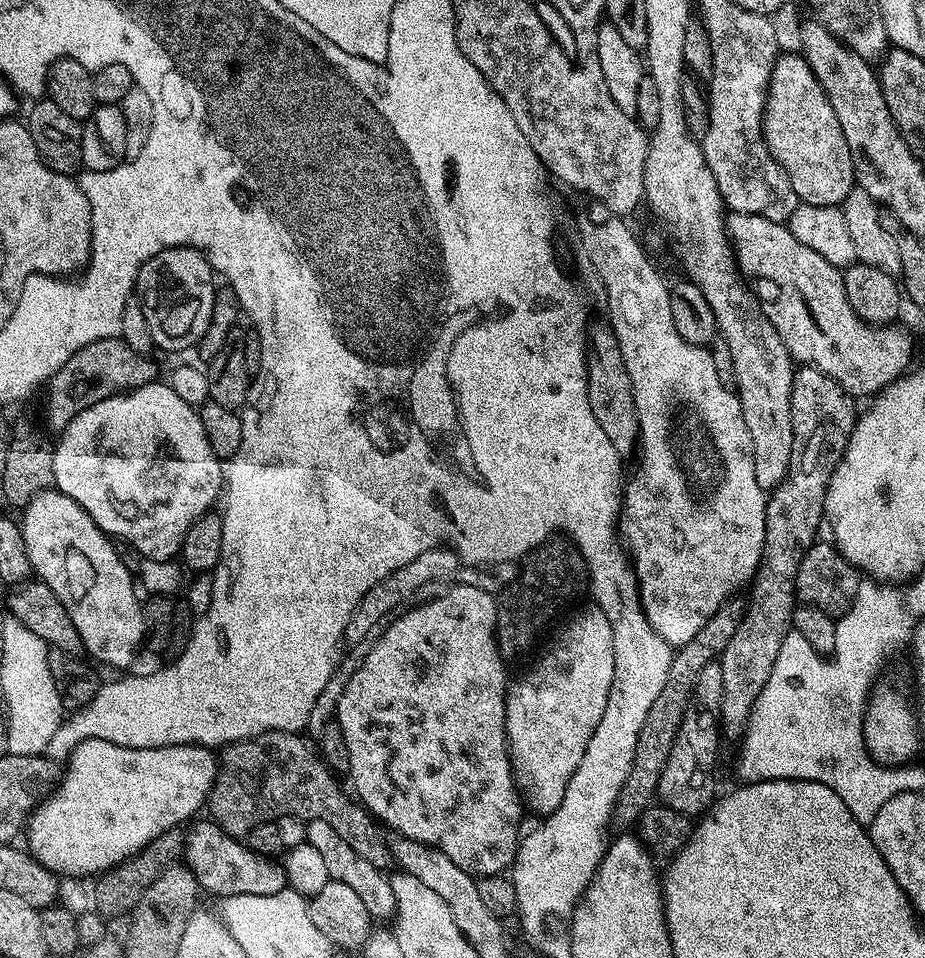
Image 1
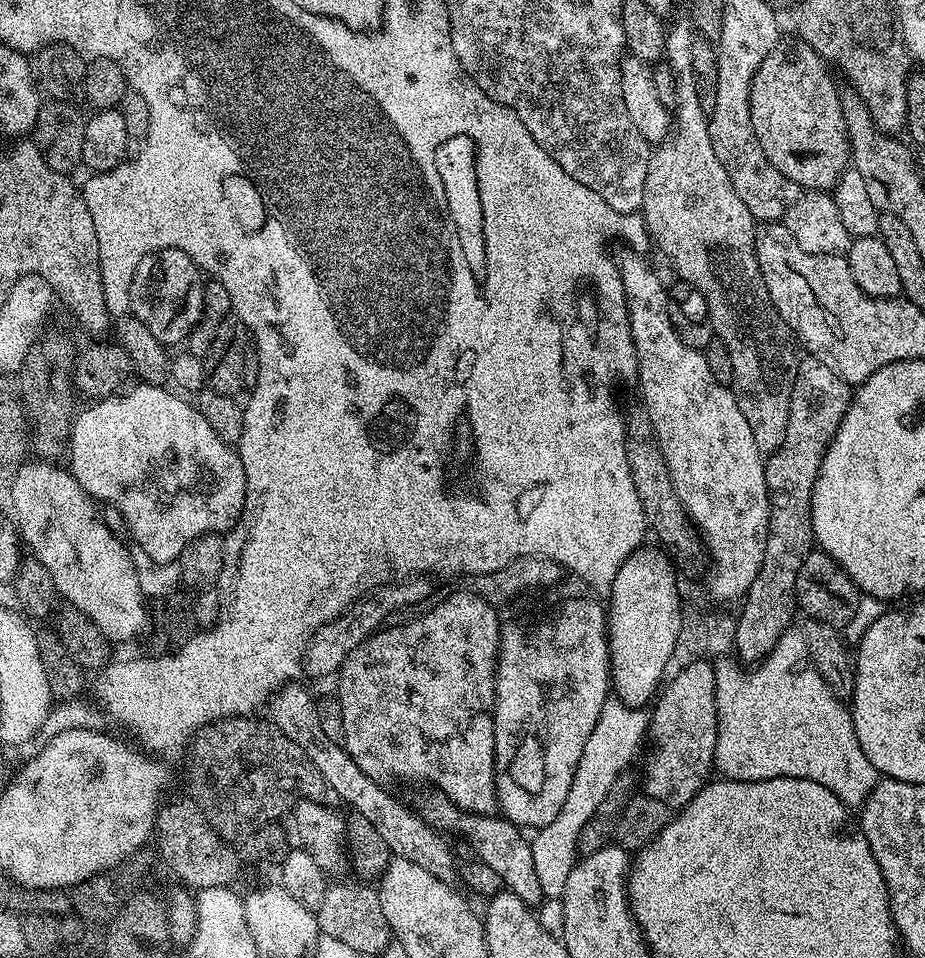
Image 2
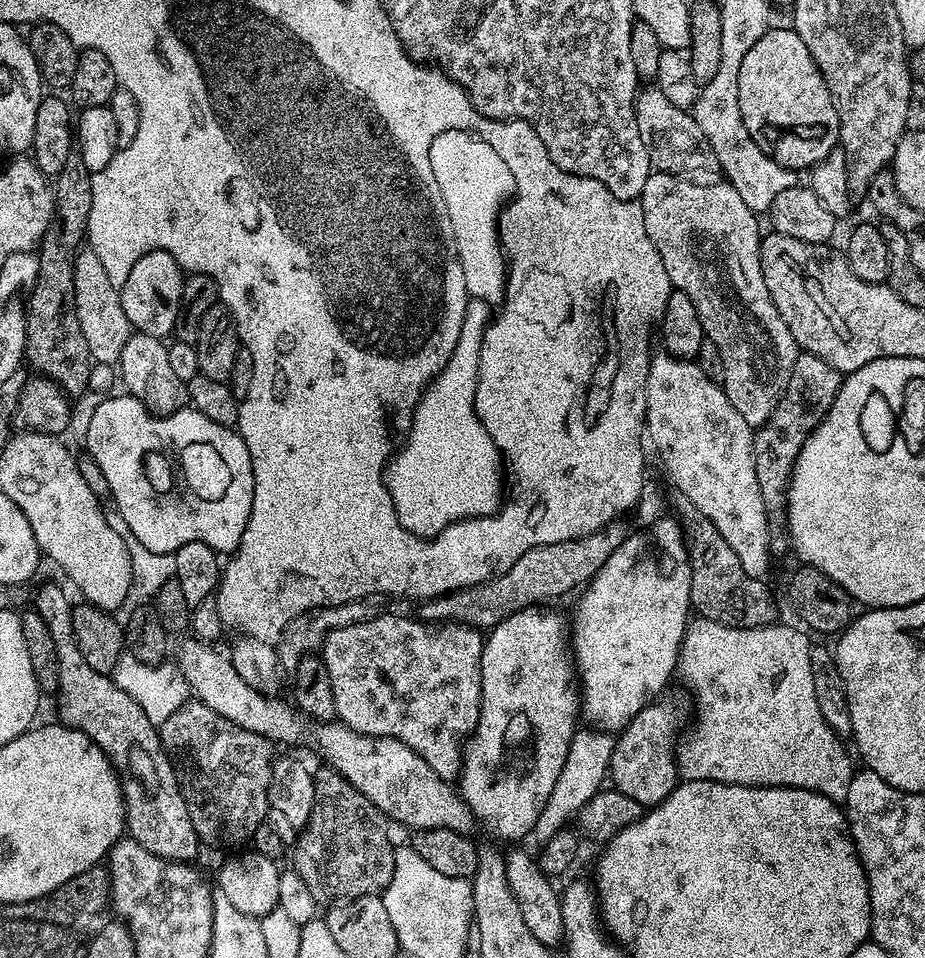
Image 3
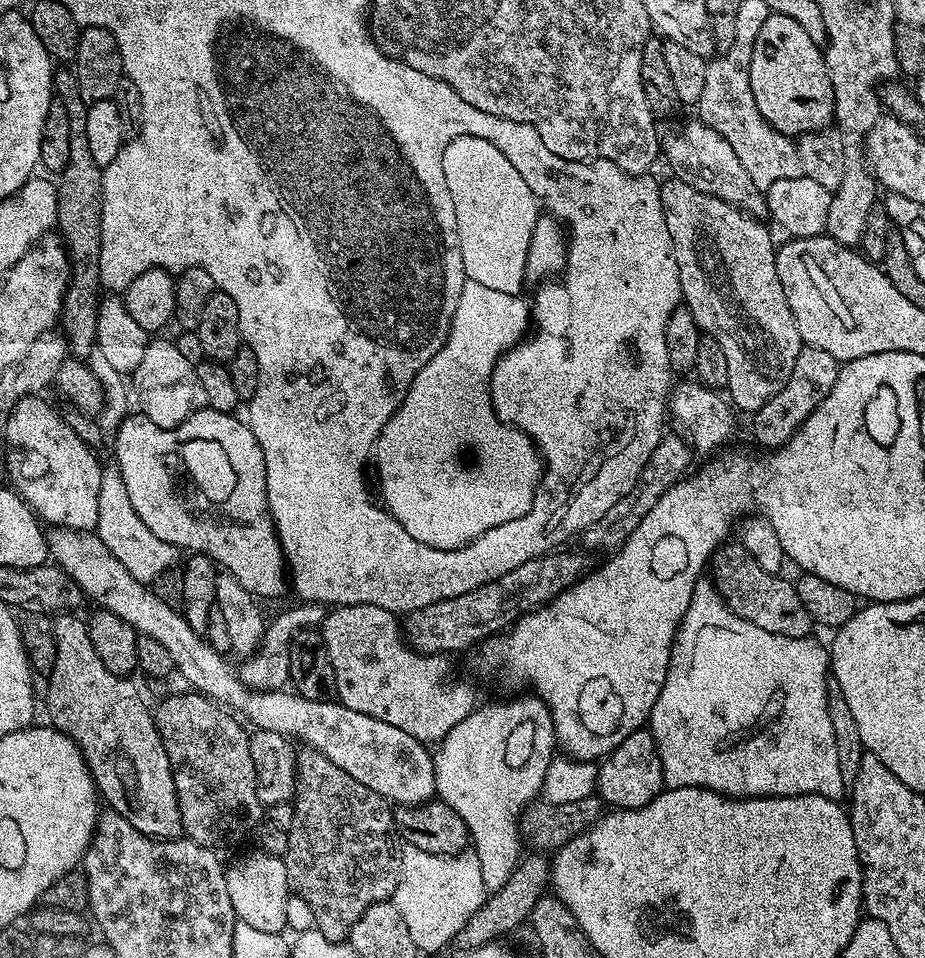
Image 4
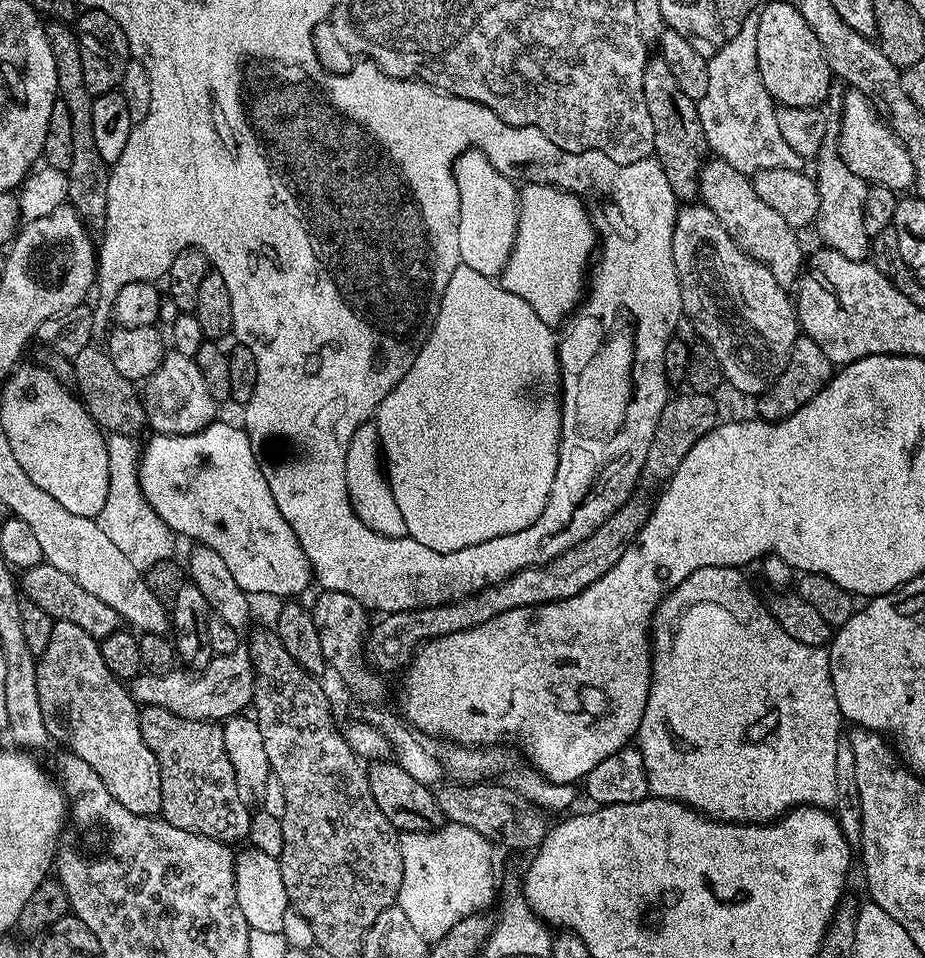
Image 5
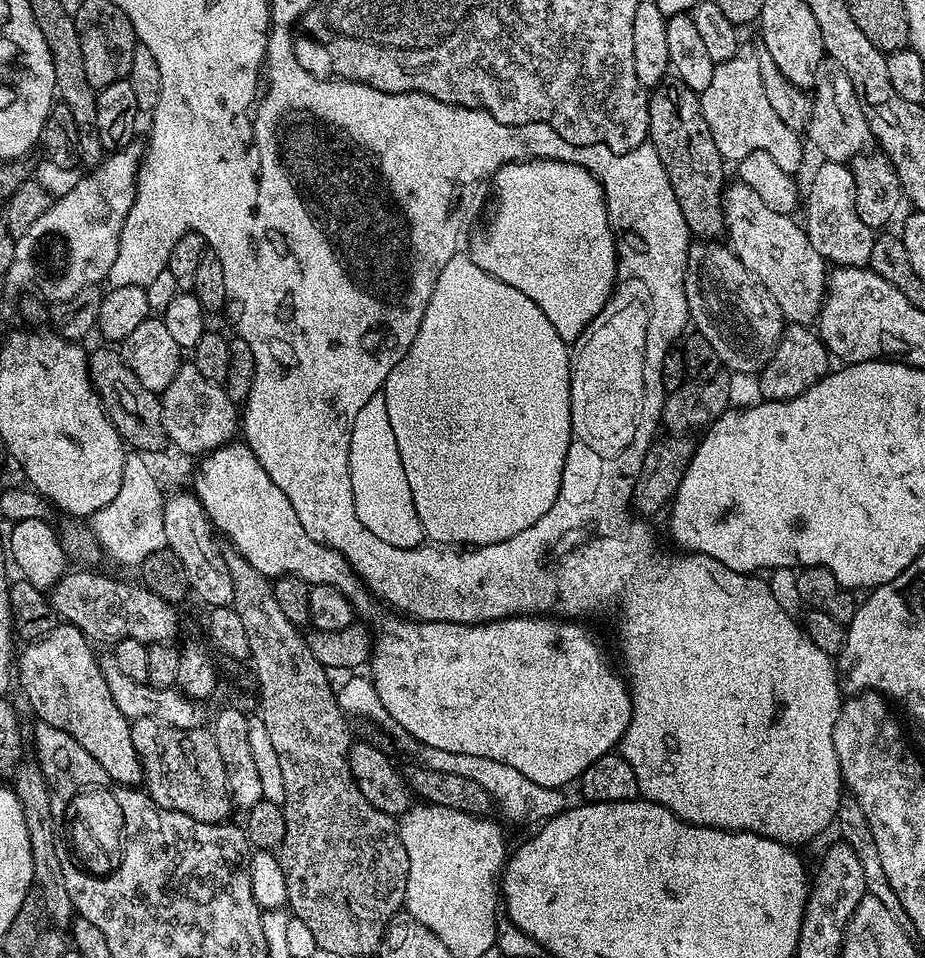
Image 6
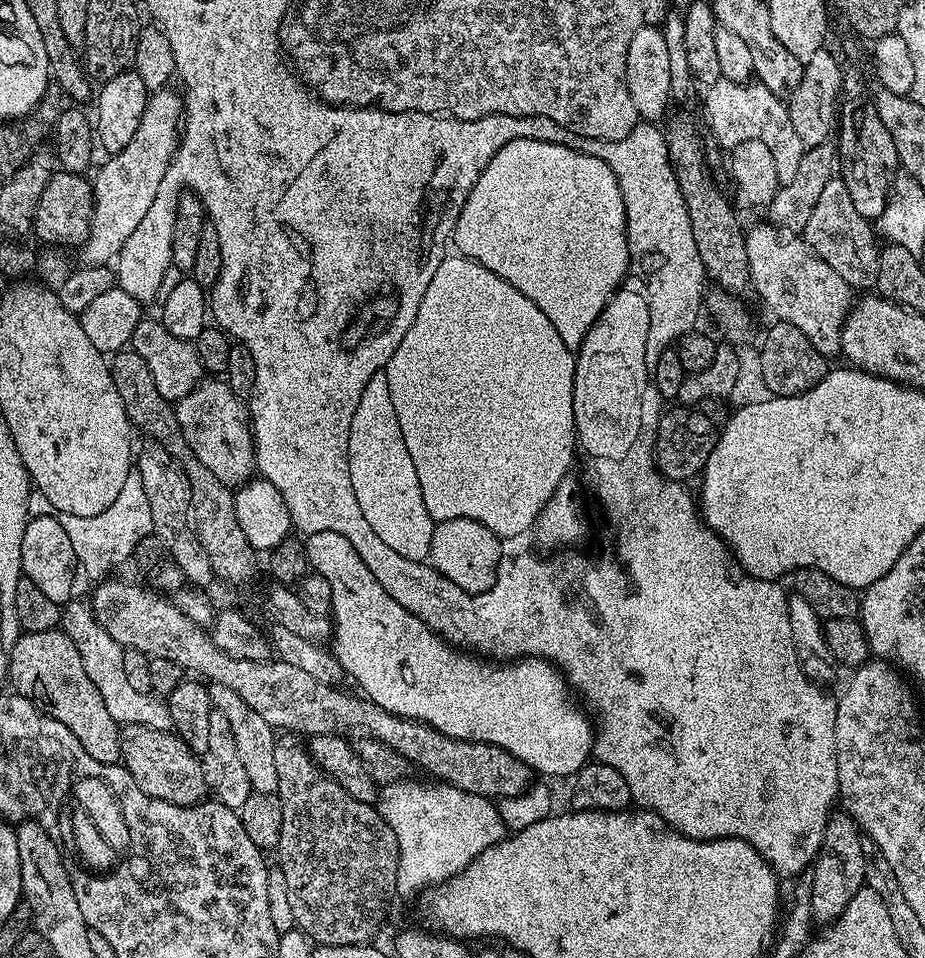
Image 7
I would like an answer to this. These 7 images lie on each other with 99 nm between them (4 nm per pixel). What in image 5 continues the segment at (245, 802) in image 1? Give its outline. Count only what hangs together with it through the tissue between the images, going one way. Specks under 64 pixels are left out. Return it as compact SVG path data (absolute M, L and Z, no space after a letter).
M144 706L140 708L140 729L142 742L150 746L150 754L158 762L160 781L162 782L162 806L160 812L170 826L196 832L200 836L209 836L229 846L247 841L252 812L249 805L238 798L238 782L234 780L234 766L226 754L224 730L219 723L210 720L191 720L182 718L162 706Z

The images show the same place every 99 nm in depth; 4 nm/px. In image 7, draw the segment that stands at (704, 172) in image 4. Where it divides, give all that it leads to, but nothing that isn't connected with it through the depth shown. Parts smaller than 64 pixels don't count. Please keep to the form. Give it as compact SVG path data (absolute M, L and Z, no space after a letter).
M763 222L757 228L748 228L744 237L746 242L746 258L750 258L750 274L752 275L751 287L756 288L756 292L760 295L760 300L776 315L777 321L789 324L790 326L798 326L798 330L802 330L802 334L806 334L806 338L810 338L810 342L814 342L814 350L818 350L825 358L832 358L832 355L837 355L840 352L840 330L842 321L845 320L854 303L854 290L846 283L840 275L831 268L826 266L826 262L822 258L816 256L816 252L804 241L803 235L790 232L785 228L776 227L775 224Z

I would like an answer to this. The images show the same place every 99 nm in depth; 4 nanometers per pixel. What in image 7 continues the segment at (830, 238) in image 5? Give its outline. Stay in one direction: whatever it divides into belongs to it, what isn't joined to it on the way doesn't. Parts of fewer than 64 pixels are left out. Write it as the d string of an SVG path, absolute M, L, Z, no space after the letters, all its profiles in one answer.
M833 178L823 187L802 235L816 256L822 258L826 266L831 266L853 290L868 290L875 285L880 265L881 245L876 244L877 233L874 228L872 233L872 228L869 220L858 214L844 181Z

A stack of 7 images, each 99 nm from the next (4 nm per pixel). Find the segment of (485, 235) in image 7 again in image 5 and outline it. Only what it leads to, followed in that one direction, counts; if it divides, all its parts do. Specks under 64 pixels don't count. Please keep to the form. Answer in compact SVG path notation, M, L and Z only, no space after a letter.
M524 184L519 189L519 195L520 217L517 234L512 253L504 271L498 276L498 282L503 288L510 290L510 294L518 294L518 298L527 302L534 309L534 314L538 314L538 318L546 322L546 326L556 330L576 311L585 295L586 273L598 248L596 227L592 225L589 209L575 192L556 188L553 184Z

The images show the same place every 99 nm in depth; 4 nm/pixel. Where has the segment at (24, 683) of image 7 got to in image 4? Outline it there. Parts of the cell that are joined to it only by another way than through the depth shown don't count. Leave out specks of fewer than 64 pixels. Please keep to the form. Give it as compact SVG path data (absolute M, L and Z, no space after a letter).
M60 614L53 619L54 638L56 639L56 657L54 658L54 666L51 672L47 673L48 680L48 716L51 727L56 728L62 734L66 734L78 746L78 750L84 756L84 761L88 764L88 769L92 775L92 781L96 783L96 791L102 797L103 803L107 805L111 811L122 814L122 818L126 818L126 822L130 822L130 826L134 826L134 830L138 830L147 836L153 836L156 840L171 840L179 837L183 833L182 814L178 806L178 794L174 790L174 774L170 770L170 758L166 758L166 746L162 746L162 738L156 729L156 717L153 709L148 708L146 701L140 697L140 692L131 683L131 679L119 676L118 674L110 674L110 670L106 670L106 666L102 666L102 662L98 658L98 653L94 650L94 645L90 642L90 634L88 633L87 623L83 619L79 620L76 614Z

